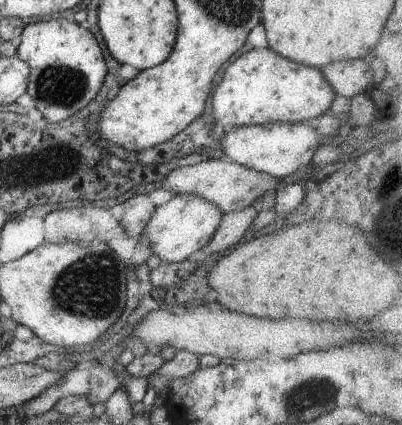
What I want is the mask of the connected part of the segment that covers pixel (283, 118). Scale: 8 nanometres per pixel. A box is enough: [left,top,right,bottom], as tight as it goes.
[213,46,337,128]

